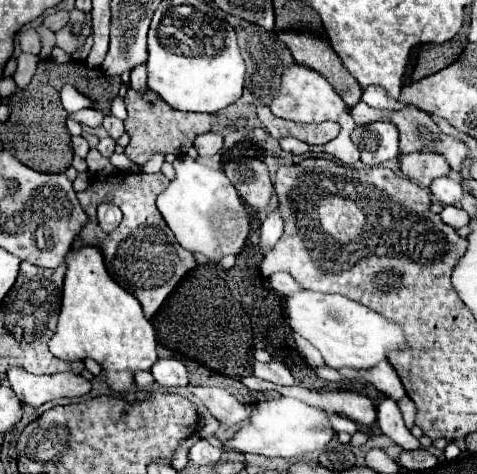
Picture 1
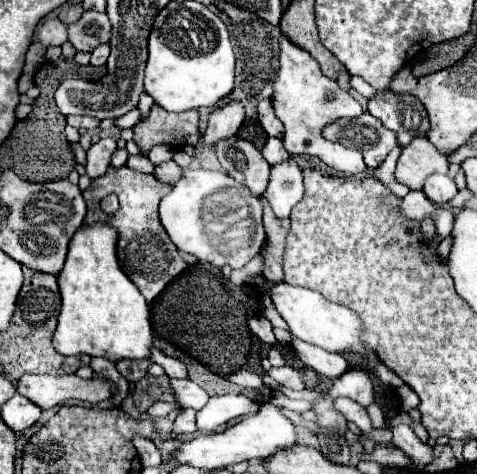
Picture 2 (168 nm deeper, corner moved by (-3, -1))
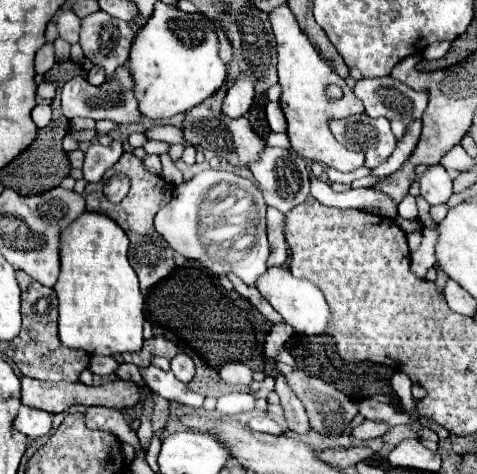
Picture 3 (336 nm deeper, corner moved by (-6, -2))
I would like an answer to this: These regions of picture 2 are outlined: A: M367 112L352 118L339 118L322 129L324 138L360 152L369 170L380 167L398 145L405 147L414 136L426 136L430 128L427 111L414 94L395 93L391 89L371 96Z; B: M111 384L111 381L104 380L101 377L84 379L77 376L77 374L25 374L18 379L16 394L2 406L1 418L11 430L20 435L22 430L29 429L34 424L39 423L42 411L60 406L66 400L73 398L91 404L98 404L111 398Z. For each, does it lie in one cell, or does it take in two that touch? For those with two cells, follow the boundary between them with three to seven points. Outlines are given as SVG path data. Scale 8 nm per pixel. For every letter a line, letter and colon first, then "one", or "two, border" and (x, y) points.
A: two, border (367, 111), (396, 136), (398, 144)
B: two, border (16, 393), (26, 397), (42, 410)

